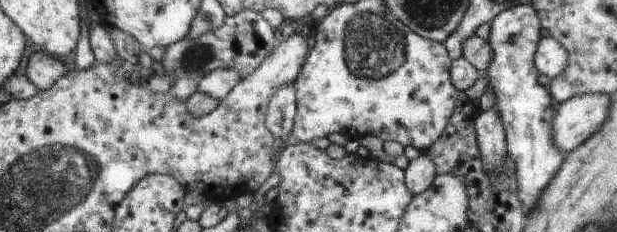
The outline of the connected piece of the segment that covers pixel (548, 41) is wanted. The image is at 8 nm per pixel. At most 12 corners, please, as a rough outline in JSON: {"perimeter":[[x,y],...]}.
{"perimeter":[[542,37],[536,69],[551,80],[569,63],[565,47]]}

